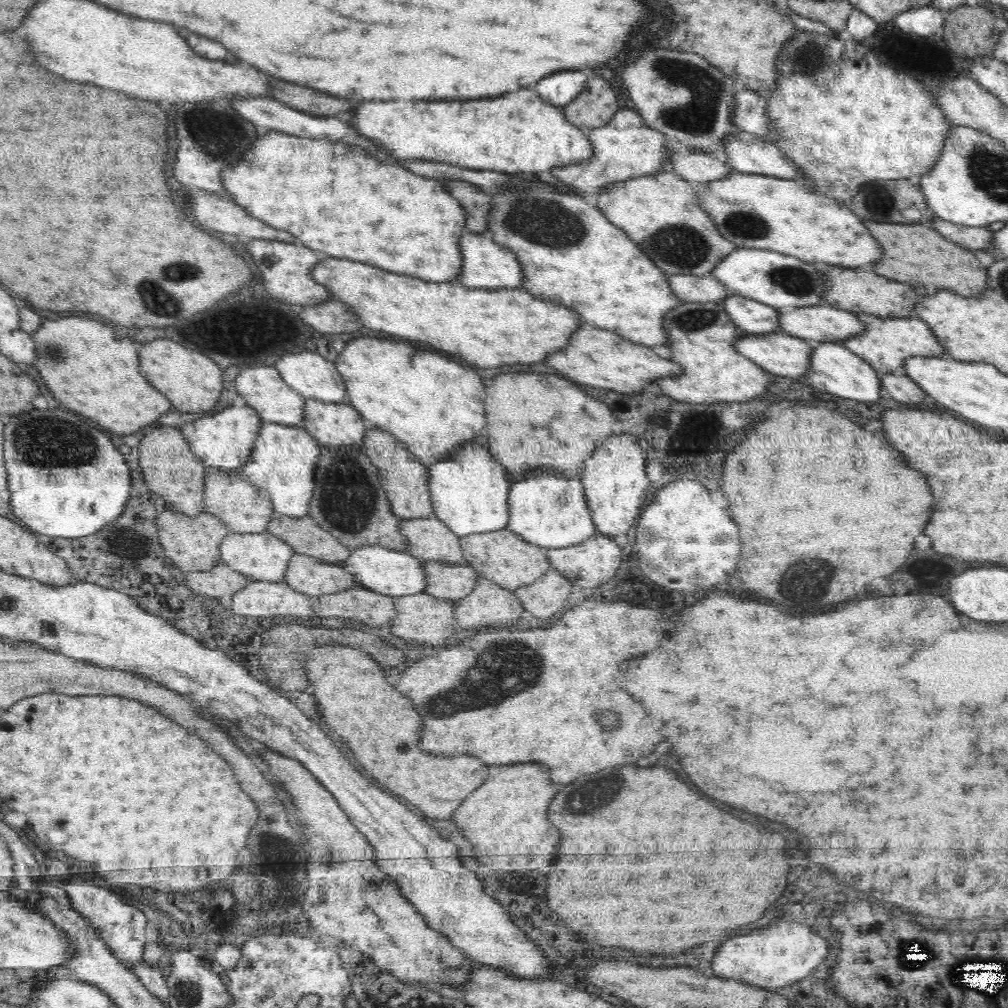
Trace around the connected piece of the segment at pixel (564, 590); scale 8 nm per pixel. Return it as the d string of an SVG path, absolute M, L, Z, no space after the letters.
M552 568L532 584L520 587L513 592L534 618L550 618L560 612L568 605L568 597L576 588L571 580Z

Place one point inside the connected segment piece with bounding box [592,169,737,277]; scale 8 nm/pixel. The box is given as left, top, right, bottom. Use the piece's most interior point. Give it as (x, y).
(659, 212)

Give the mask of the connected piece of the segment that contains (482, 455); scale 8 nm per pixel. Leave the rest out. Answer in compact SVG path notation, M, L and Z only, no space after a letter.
M474 440L474 458L460 454L460 460L442 460L428 467L428 491L432 510L459 537L506 529L508 511L506 470L492 458L486 440Z

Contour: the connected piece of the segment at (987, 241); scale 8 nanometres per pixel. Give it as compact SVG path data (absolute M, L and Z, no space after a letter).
M932 218L932 224L936 232L942 234L944 238L954 241L962 248L968 248L970 251L981 250L991 256L991 240L993 232L987 227L966 227L961 224L949 223L941 218Z

